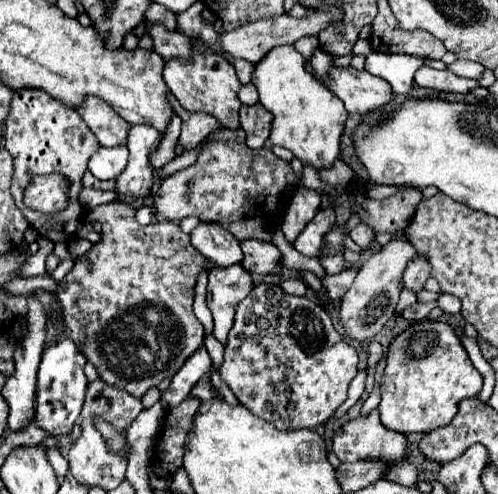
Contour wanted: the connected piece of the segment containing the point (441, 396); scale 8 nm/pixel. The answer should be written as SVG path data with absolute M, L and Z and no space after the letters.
M422 320L408 326L388 346L388 366L382 376L380 416L388 428L412 434L430 432L450 424L458 402L480 394L482 376L472 366L460 338L446 322Z

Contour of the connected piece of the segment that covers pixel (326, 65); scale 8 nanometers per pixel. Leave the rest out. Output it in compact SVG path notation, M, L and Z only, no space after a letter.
M318 48L318 50L312 54L310 62L312 62L312 66L314 66L314 76L320 78L320 80L324 80L324 78L326 78L326 72L332 68L332 56L326 54L326 52L322 52L322 50Z

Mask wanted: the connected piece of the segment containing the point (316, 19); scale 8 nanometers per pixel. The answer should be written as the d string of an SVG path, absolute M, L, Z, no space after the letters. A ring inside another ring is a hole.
M330 8L330 12L322 12L322 14L314 12L314 10L308 10L308 16L302 18L302 20L286 16L286 14L278 16L274 20L268 20L268 18L256 20L252 24L246 24L246 26L238 28L238 30L222 32L220 34L220 46L228 54L232 54L236 58L244 58L244 60L248 60L252 64L258 64L272 48L278 48L278 46L284 46L284 44L292 44L292 42L296 42L302 36L310 36L310 34L318 36L318 32L322 28L326 28L326 24L332 24L334 20L338 20L338 16L340 16L340 10L338 8Z

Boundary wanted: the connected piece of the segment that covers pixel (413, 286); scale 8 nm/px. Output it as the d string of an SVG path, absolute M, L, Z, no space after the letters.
M416 254L406 270L404 270L404 282L406 282L406 288L408 290L414 290L414 292L420 292L424 288L424 282L430 278L430 262L426 260L424 254Z

